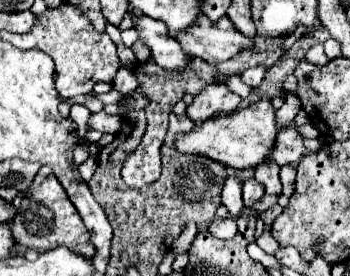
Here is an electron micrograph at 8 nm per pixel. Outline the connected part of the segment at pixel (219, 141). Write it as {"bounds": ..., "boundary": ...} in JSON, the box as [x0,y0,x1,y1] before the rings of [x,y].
{"bounds":[176,98,278,170],"boundary":[[[262,98],[260,102],[244,110],[216,116],[212,120],[206,120],[200,128],[196,126],[190,134],[178,136],[176,148],[178,152],[190,152],[190,154],[198,152],[212,160],[220,160],[224,166],[244,170],[244,168],[256,168],[258,164],[264,164],[270,160],[270,154],[276,144],[276,136],[278,136],[276,110],[270,98]]]}

